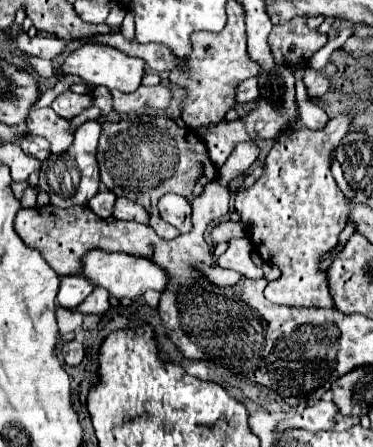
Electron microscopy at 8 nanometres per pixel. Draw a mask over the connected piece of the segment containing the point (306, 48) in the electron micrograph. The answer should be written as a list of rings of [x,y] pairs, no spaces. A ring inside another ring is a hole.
[[[297,16],[281,26],[273,26],[269,34],[269,46],[273,46],[273,58],[277,62],[297,68],[307,66],[309,58],[327,44],[329,36],[317,28],[307,26],[307,16]]]

